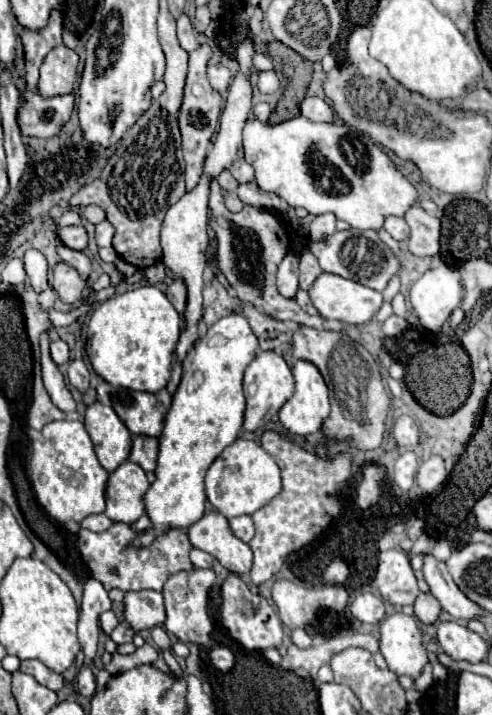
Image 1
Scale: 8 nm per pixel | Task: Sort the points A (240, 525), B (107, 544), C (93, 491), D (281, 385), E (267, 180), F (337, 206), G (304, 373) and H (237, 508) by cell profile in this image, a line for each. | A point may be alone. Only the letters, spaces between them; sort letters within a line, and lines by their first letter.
A
B
C
D
E F
G
H

